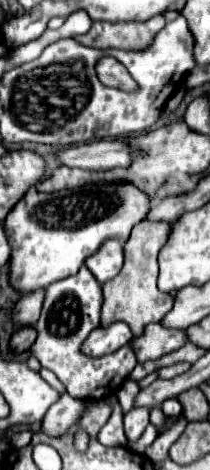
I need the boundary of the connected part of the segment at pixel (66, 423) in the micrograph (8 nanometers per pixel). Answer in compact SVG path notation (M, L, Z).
M62 393L60 399L48 409L44 421L42 421L42 429L48 435L60 435L64 433L82 413L82 401L70 397L68 393Z

